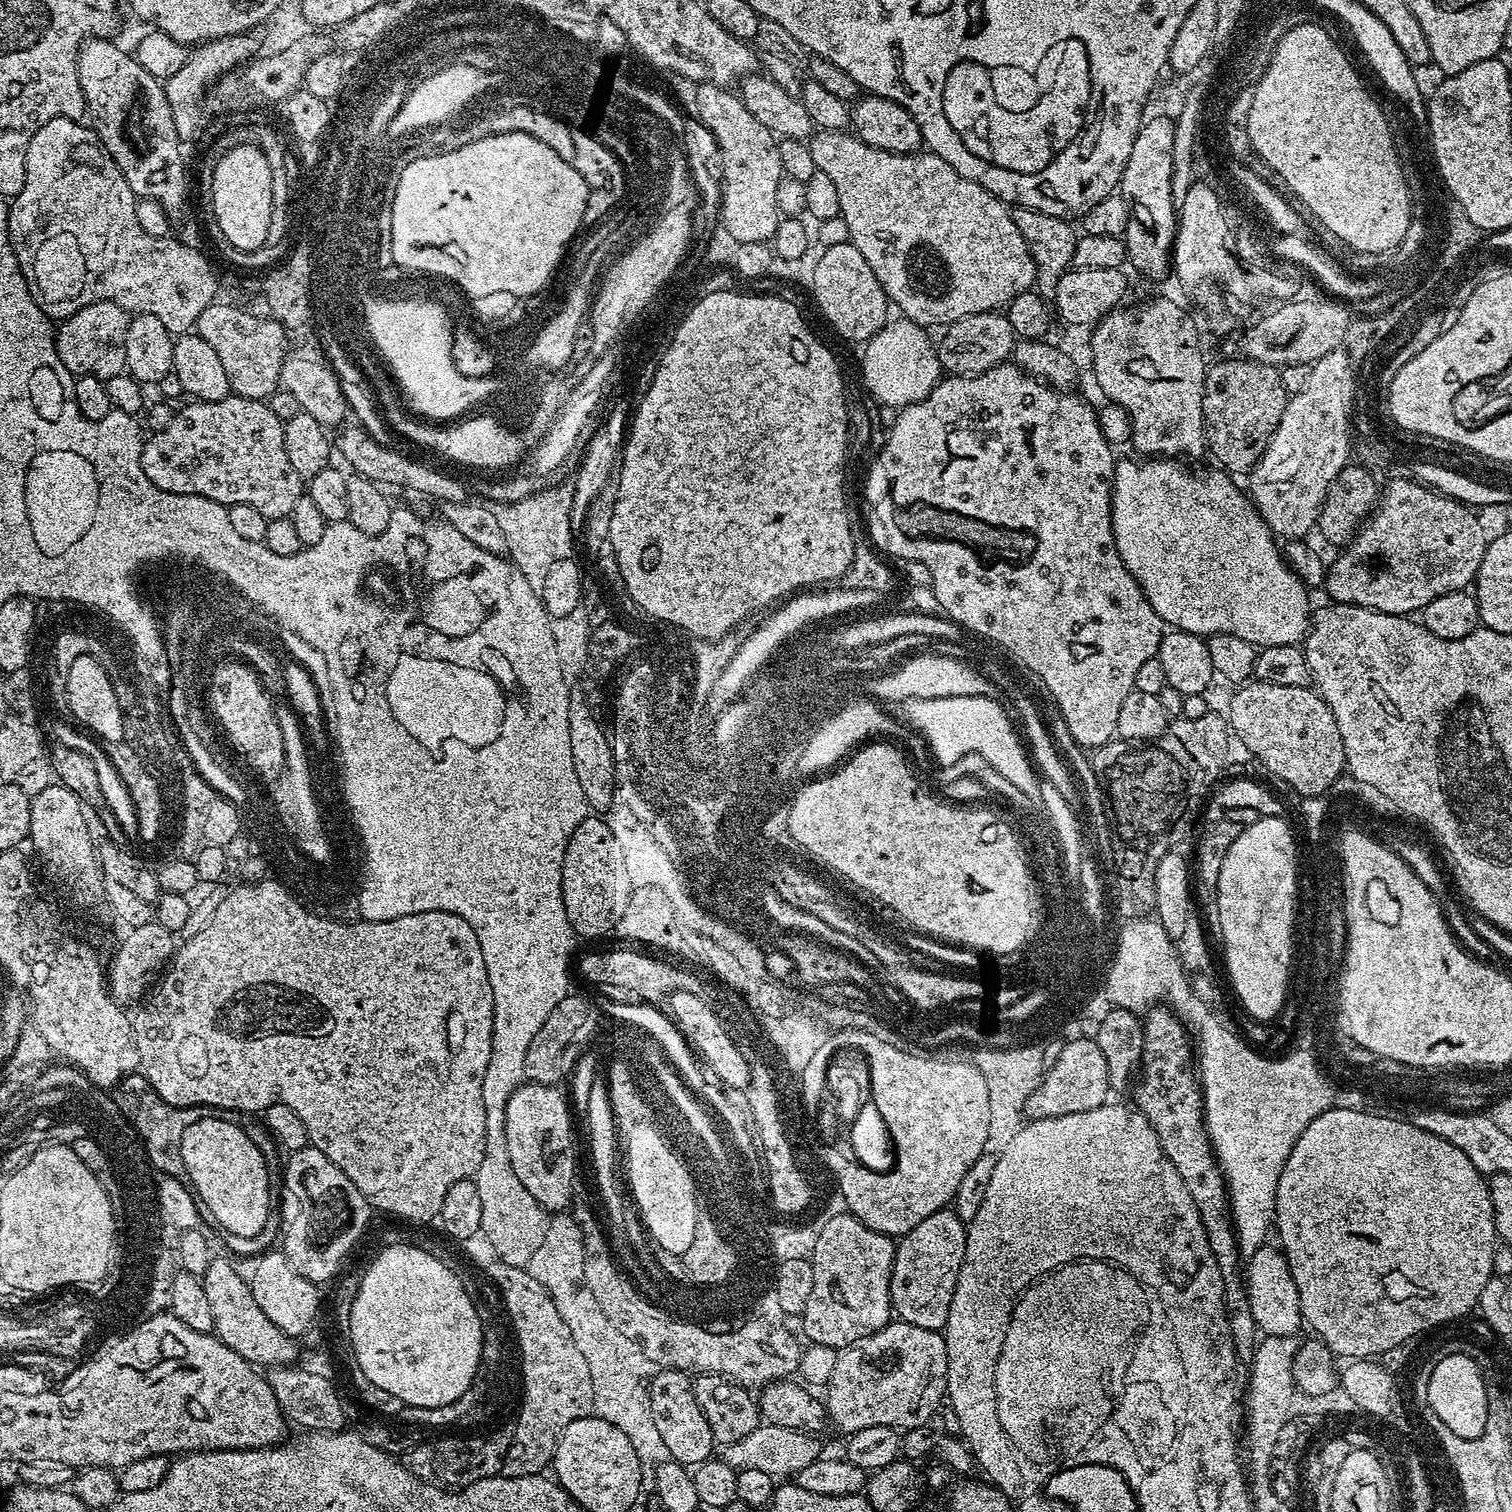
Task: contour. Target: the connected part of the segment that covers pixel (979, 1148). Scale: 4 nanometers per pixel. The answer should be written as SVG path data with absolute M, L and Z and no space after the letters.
M853 1031L849 1034L847 1040L850 1041L850 1048L858 1048L868 1057L870 1078L872 1079L871 1101L881 1111L882 1118L885 1119L889 1133L892 1135L896 1155L894 1167L891 1172L874 1173L853 1160L844 1150L845 1155L832 1146L822 1147L818 1156L821 1162L830 1170L841 1194L844 1195L844 1204L848 1207L845 1209L851 1215L857 1216L870 1230L880 1232L883 1236L899 1238L905 1236L910 1230L914 1230L914 1226L918 1226L918 1222L922 1222L922 1218L930 1218L930 1214L934 1214L940 1208L949 1207L953 1203L958 1190L958 1182L962 1182L966 1170L970 1170L970 1166L974 1166L974 1158L978 1158L989 1147L988 1135L993 1131L990 1126L990 1094L986 1090L986 1078L980 1073L979 1067L975 1063L967 1064L964 1060L935 1060L932 1056L915 1056L914 1053L907 1052L906 1049L899 1048L898 1045L891 1044L888 1040L879 1040L872 1032L875 1031Z

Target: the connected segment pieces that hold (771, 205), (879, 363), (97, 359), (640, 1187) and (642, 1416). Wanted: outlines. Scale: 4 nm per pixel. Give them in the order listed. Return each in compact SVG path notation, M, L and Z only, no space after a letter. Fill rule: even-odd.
M700 82L696 88L696 112L695 119L708 128L713 138L717 140L719 148L720 167L718 179L720 182L720 219L719 223L732 235L737 244L742 242L768 242L771 241L778 222L782 219L778 210L778 202L774 199L774 193L778 190L778 182L782 175L780 171L780 159L778 158L778 140L773 136L739 98L735 91L727 87L711 82Z
M907 318L885 323L863 345L862 378L865 391L880 404L904 407L929 396L933 386L942 378L943 369L939 362L937 345L928 336L923 325Z
M113 300L94 302L90 306L82 306L77 312L68 315L67 320L59 321L55 329L56 349L58 358L66 366L66 370L72 372L73 377L96 376L99 380L108 381L112 376L123 373L126 368L126 330L130 313L122 306L118 306Z
M642 1120L631 1125L628 1132L628 1180L630 1196L636 1199L635 1211L640 1213L641 1221L654 1242L662 1250L681 1256L694 1241L696 1214L696 1184L692 1178L689 1165L685 1163L679 1151L670 1143L669 1137L655 1123Z
M544 1211L544 1236L541 1237L540 1244L532 1249L532 1255L517 1266L537 1279L550 1294L558 1314L570 1330L575 1346L582 1350L586 1366L589 1367L593 1413L611 1425L618 1426L618 1430L626 1434L638 1456L640 1473L643 1476L640 1483L641 1493L652 1494L656 1491L658 1466L671 1459L667 1447L663 1445L663 1439L659 1436L659 1429L655 1428L649 1396L646 1393L648 1378L655 1375L656 1366L633 1339L619 1334L610 1339L611 1324L606 1321L605 1312L598 1306L597 1299L585 1284L586 1260L584 1232L579 1221L568 1212L551 1214Z

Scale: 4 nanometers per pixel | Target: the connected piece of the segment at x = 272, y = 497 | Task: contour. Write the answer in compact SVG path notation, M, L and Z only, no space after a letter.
M229 394L218 402L188 402L181 412L180 409L173 411L170 426L151 433L145 439L140 465L146 478L150 478L158 490L205 496L225 506L254 506L254 510L258 510L258 514L265 516L268 521L291 516L298 498L306 492L305 481L301 480L298 470L290 466L290 458L286 454L284 421L274 414L274 410L270 410L265 401L235 394Z

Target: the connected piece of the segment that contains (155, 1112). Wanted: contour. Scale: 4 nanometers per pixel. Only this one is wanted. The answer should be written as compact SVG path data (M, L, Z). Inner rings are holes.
M139 1074L124 1076L114 1089L114 1099L118 1110L125 1118L131 1121L133 1133L139 1138L143 1151L146 1152L152 1148L152 1154L146 1158L147 1163L151 1165L157 1173L177 1178L184 1176L184 1163L180 1153L180 1142L186 1126L198 1122L196 1116L200 1118L200 1112L204 1112L204 1104L196 1104L196 1112L188 1112L185 1108L176 1108L170 1105L164 1108L164 1099L152 1088L148 1087L146 1077Z

